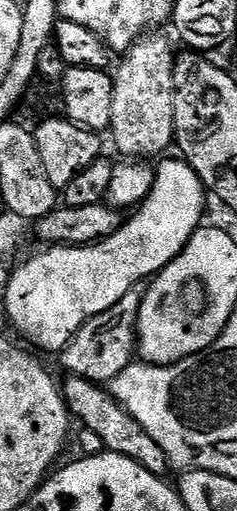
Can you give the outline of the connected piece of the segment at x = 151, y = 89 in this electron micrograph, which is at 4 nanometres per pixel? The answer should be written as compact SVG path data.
M146 33L136 39L132 47L120 56L121 64L115 70L109 131L118 153L129 161L156 160L175 143L173 78L177 55L168 37L157 34L161 33Z

